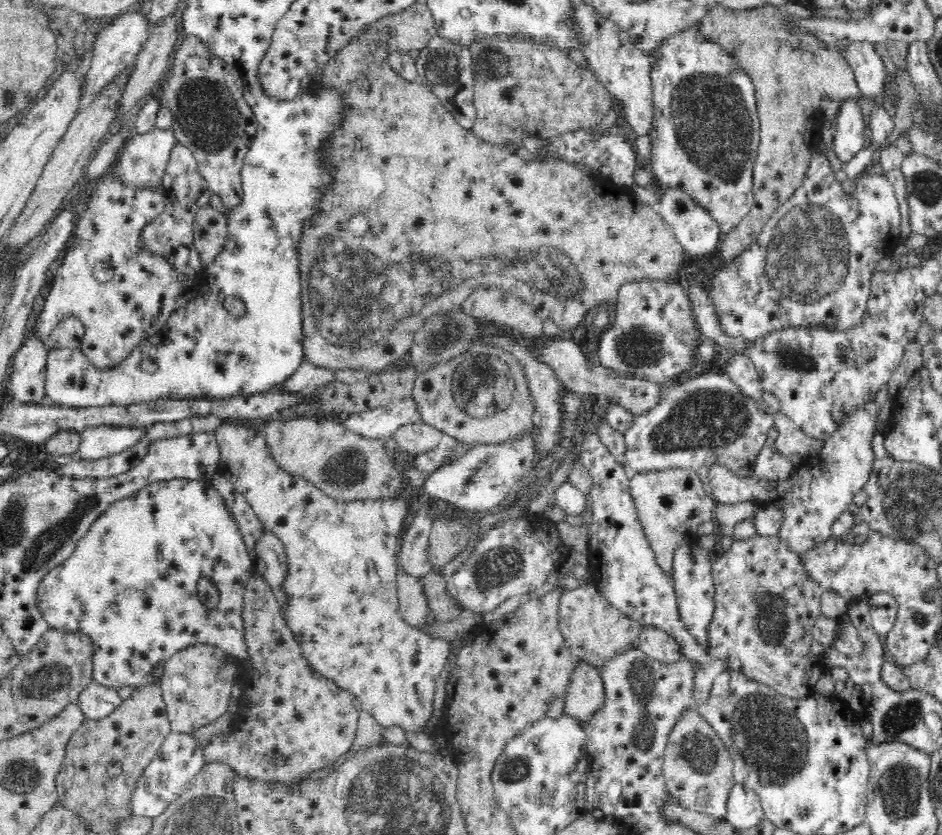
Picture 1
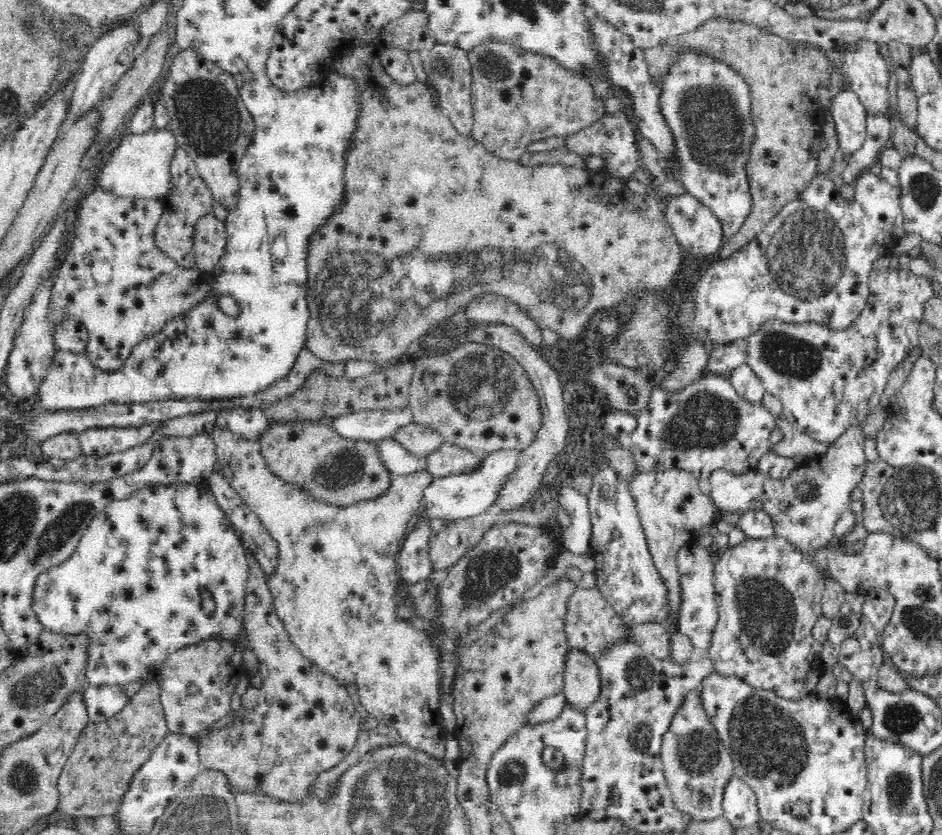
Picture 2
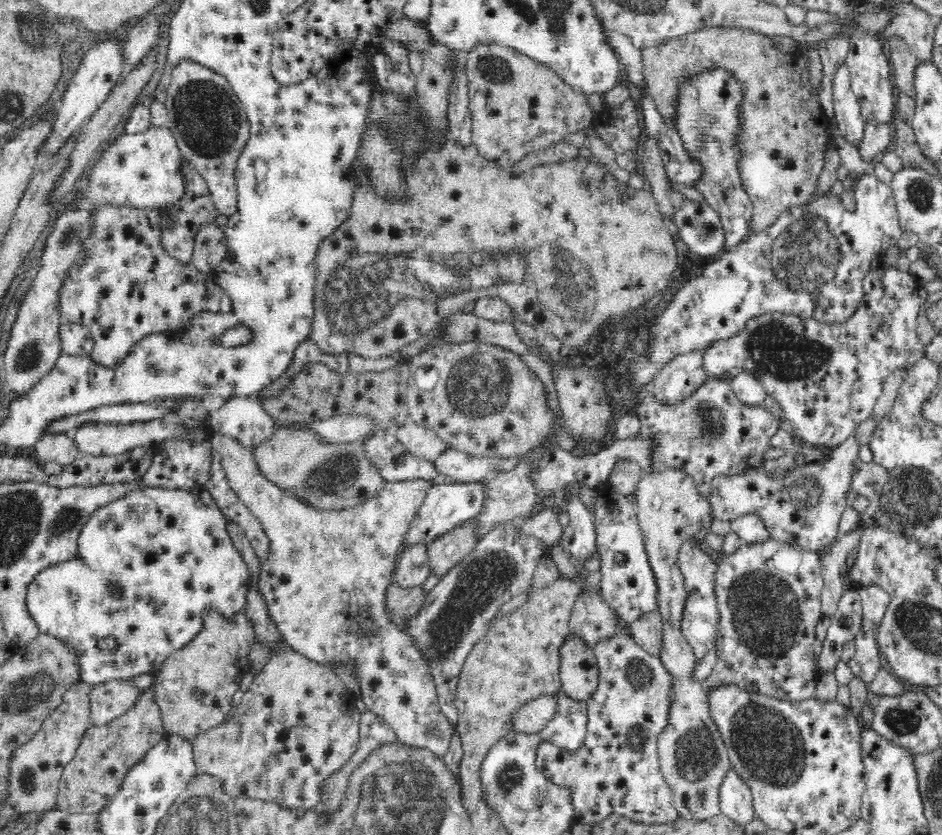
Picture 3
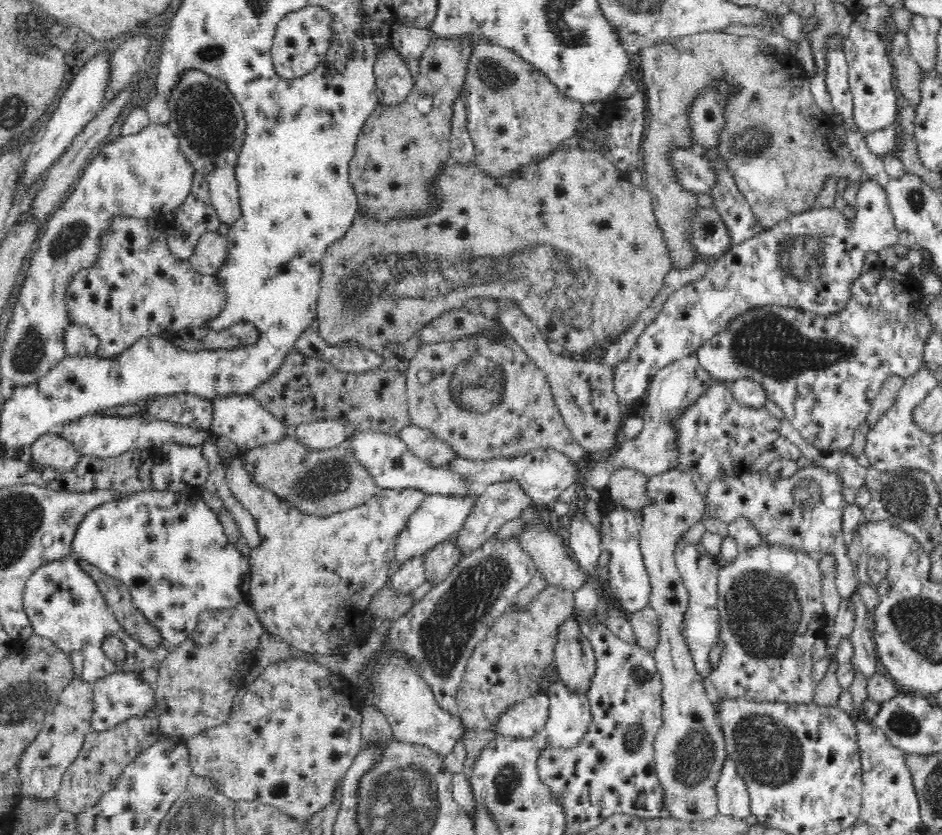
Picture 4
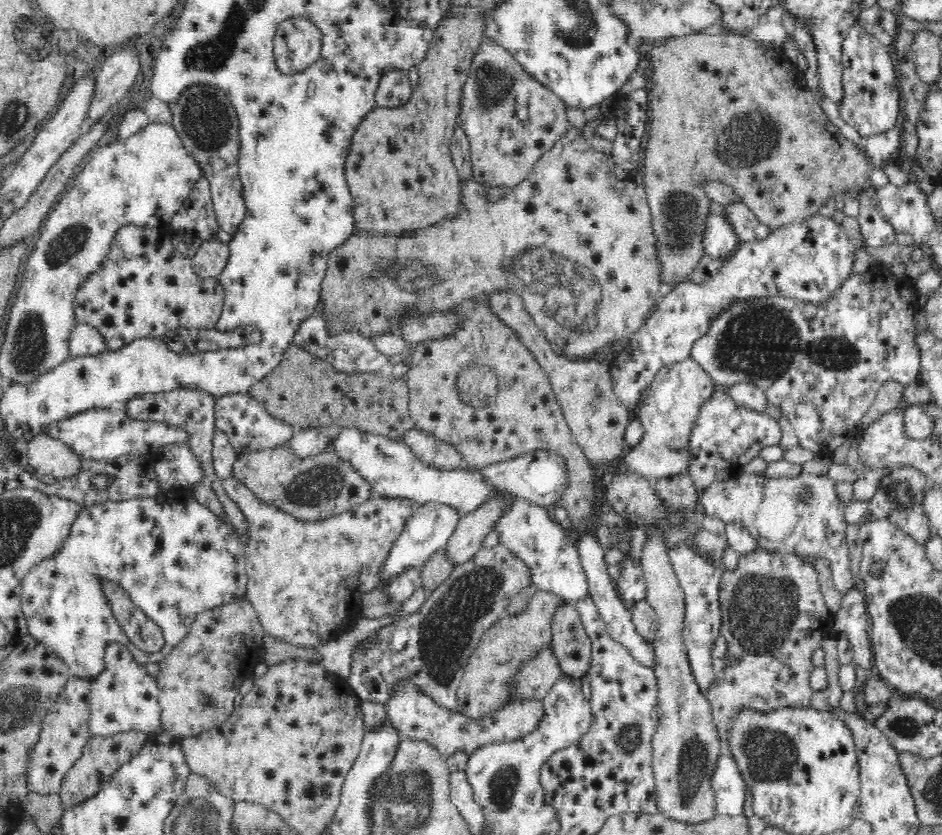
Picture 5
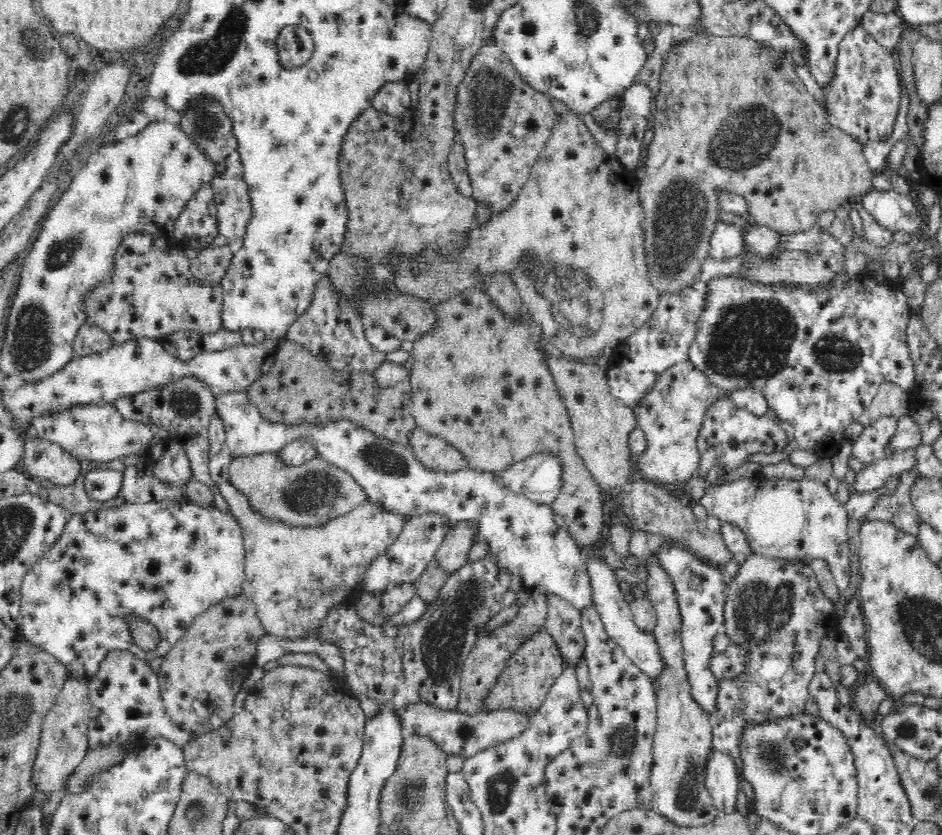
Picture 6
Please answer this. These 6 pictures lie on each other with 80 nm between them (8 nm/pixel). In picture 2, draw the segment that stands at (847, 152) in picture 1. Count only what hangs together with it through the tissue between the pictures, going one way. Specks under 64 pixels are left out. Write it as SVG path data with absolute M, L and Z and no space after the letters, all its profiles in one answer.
M844 90L833 95L829 113L834 118L838 134L838 152L848 159L866 140L866 109L852 90Z

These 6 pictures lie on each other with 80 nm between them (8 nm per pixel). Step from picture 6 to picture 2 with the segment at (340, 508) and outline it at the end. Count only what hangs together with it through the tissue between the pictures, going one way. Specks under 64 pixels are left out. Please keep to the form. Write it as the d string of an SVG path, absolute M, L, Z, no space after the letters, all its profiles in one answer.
M271 421L270 428L259 441L263 456L276 475L288 483L310 489L312 497L320 501L328 501L333 505L351 505L387 494L392 486L394 474L381 460L377 443L345 438L333 428L330 421Z

